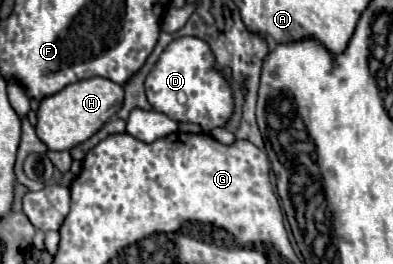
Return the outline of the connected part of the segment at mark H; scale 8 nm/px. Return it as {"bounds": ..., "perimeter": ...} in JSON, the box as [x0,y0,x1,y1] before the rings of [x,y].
{"bounds":[37,78,123,150],"perimeter":[[[87,78],[65,86],[53,96],[47,96],[39,102],[37,110],[37,136],[49,150],[71,150],[73,146],[91,138],[109,118],[117,114],[123,104],[123,86],[107,78]]]}

